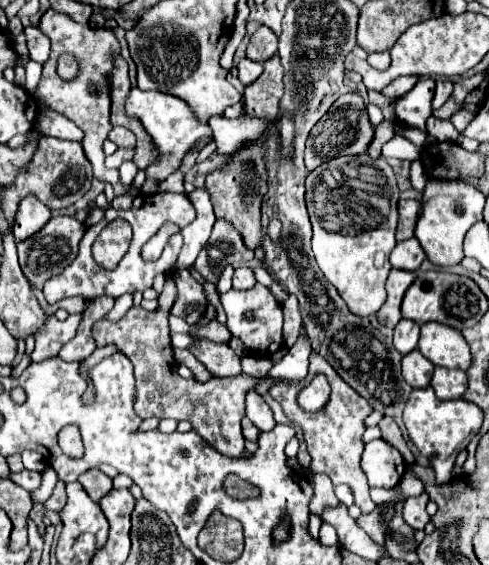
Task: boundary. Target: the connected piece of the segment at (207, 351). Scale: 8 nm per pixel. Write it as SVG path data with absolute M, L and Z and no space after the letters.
M197 340L191 346L191 352L195 354L195 358L205 364L205 368L213 374L213 376L235 376L241 374L241 364L239 364L239 356L231 350L229 344L215 344L209 340Z

